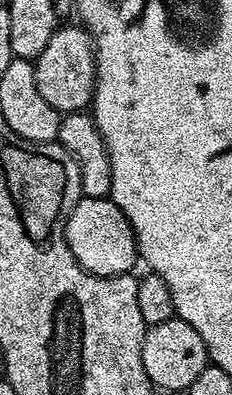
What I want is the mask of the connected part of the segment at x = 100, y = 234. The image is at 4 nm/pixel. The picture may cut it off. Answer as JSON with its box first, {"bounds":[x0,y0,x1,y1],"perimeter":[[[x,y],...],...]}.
{"bounds":[64,197,138,278],"perimeter":[[[81,197],[78,204],[65,217],[64,239],[78,264],[86,272],[103,278],[113,278],[119,274],[131,274],[138,266],[138,251],[136,248],[136,233],[132,231],[130,220],[114,204],[111,197],[85,198]]]}

